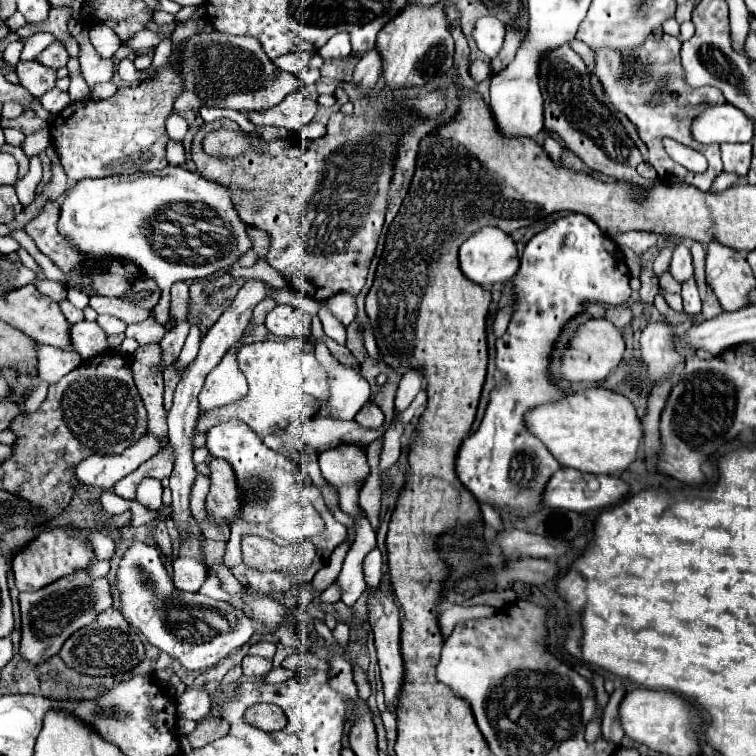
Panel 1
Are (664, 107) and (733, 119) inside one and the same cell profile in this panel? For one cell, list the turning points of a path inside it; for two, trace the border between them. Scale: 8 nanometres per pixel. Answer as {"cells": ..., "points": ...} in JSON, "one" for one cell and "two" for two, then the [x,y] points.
{"cells":"two","points":[[719,144],[704,145],[694,141],[691,136],[691,124],[694,117],[697,117],[704,109],[725,102]]}

